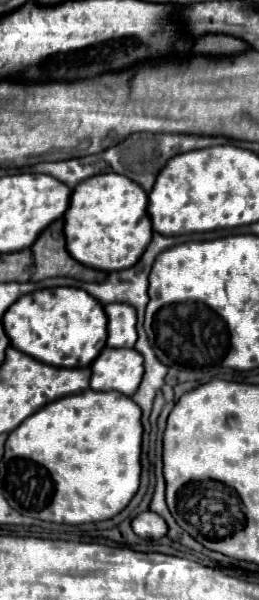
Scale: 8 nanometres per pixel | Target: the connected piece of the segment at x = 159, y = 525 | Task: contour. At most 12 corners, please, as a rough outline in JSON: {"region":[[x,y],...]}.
{"region":[[147,510],[133,522],[141,538],[159,540],[167,534],[161,516]]}

